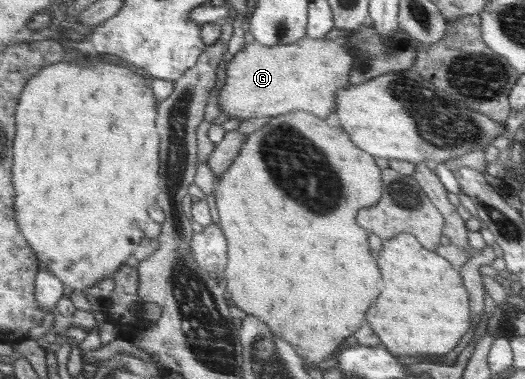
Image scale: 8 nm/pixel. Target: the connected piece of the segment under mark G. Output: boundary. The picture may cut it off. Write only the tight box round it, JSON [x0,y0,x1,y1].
[218,36,359,119]

